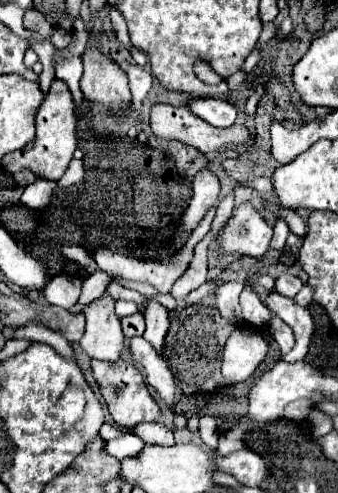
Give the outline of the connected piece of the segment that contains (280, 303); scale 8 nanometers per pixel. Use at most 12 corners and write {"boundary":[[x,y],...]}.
{"boundary":[[270,293],[268,309],[286,321],[296,337],[284,361],[306,357],[314,321],[308,305]]}

